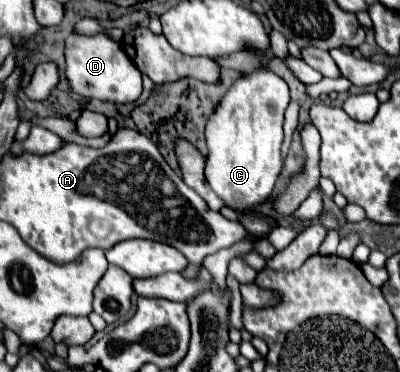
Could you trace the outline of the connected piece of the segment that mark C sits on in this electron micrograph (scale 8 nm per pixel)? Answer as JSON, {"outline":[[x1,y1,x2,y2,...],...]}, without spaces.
{"outline":[[269,68,239,78,209,118,205,138,209,144,205,178,213,192,233,210,255,208,271,198,281,172,283,114,289,104,289,86]]}

